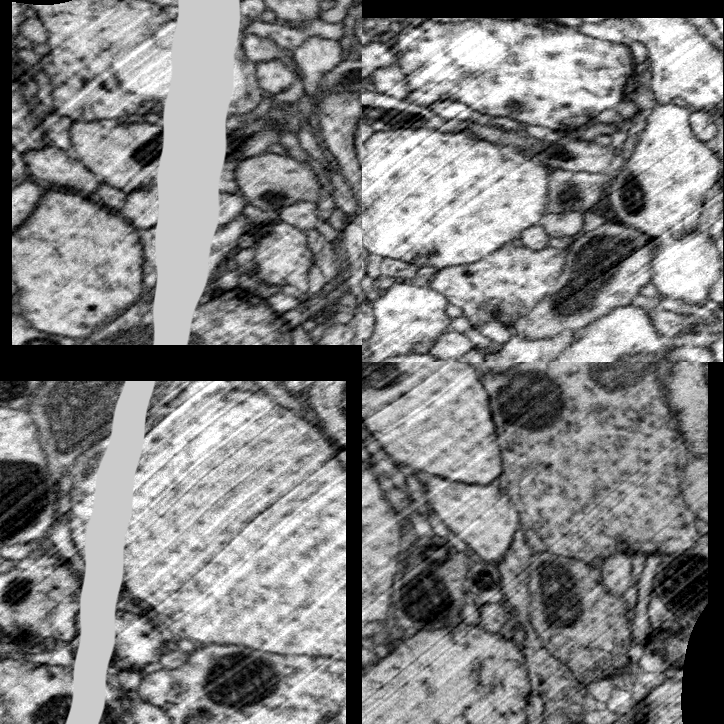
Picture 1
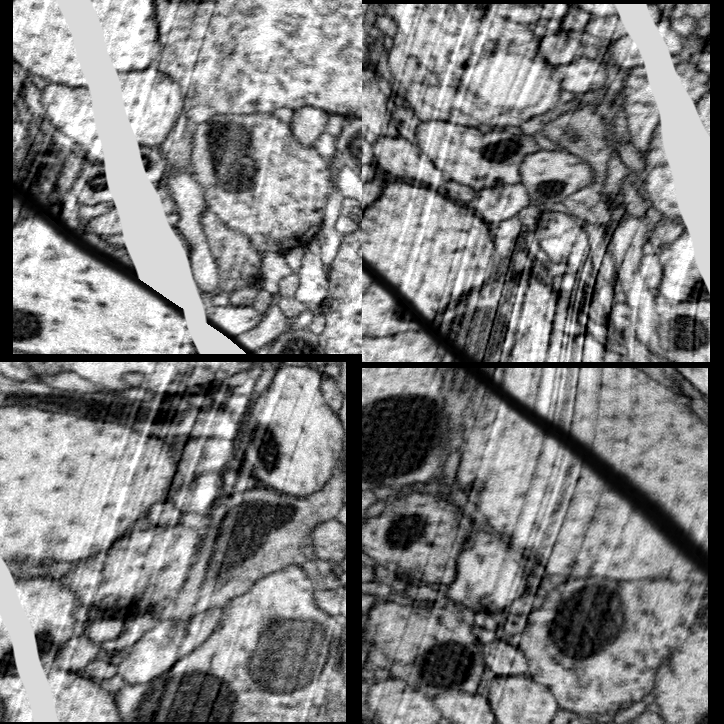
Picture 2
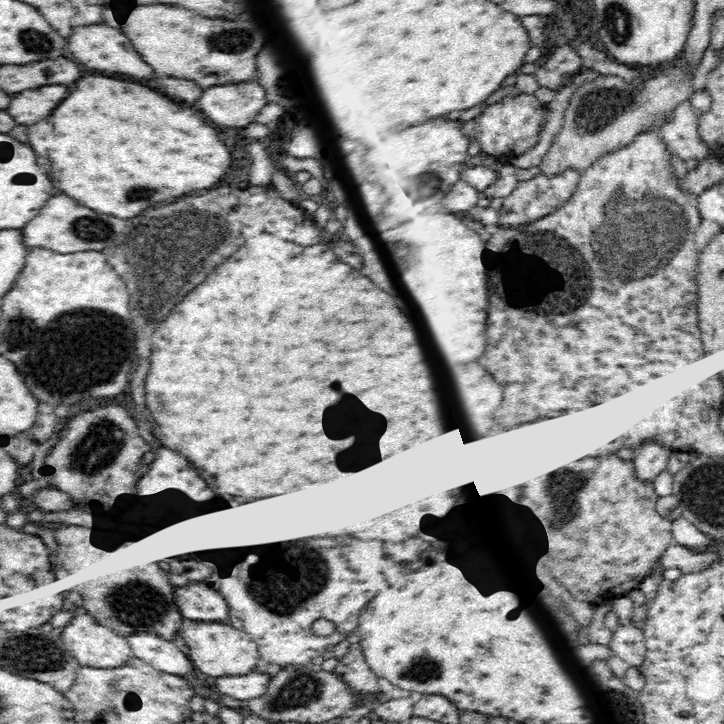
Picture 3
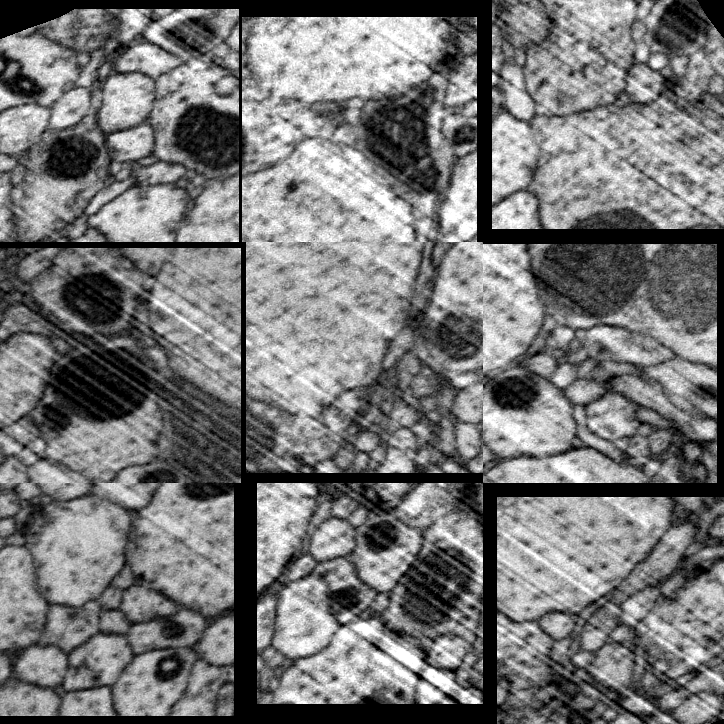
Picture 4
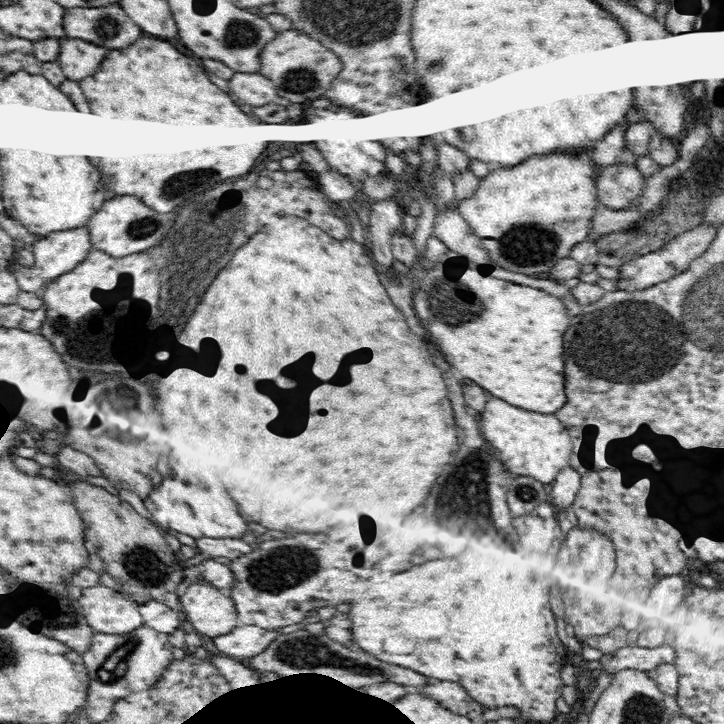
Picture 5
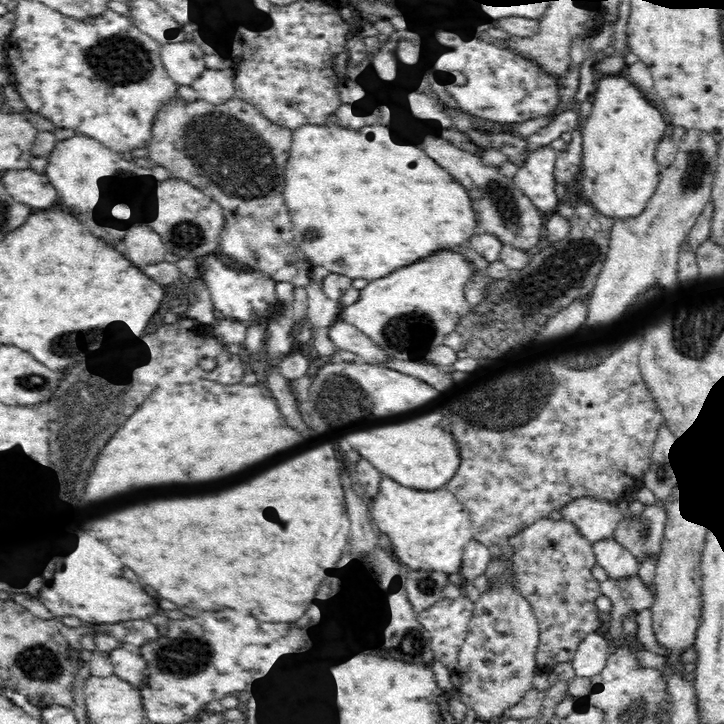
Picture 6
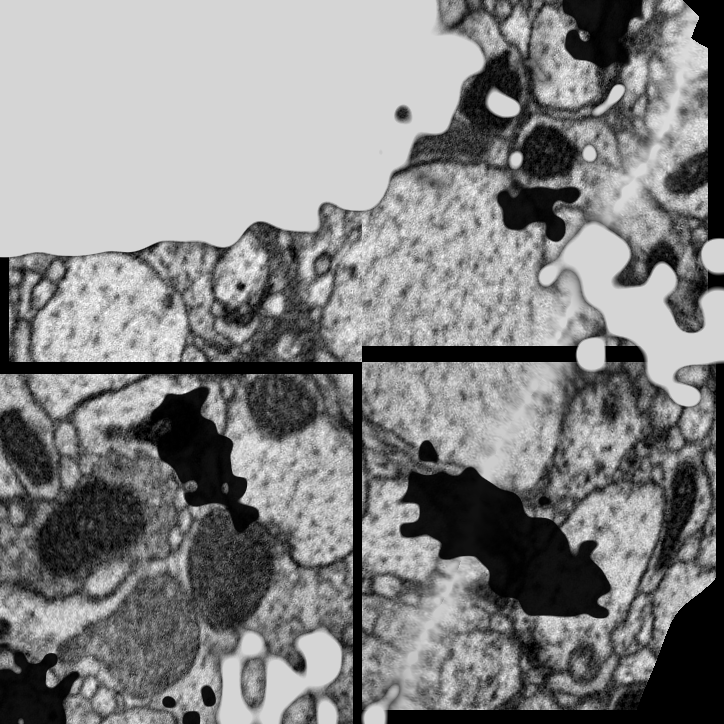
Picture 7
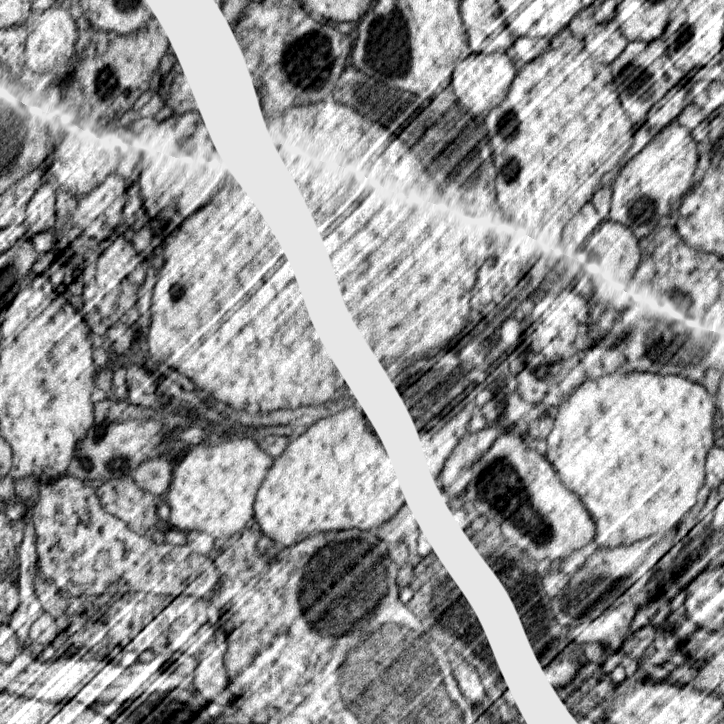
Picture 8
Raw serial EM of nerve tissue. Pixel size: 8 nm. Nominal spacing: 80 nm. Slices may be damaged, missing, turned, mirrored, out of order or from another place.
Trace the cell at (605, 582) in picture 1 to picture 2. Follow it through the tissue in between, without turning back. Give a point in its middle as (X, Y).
(307, 125)

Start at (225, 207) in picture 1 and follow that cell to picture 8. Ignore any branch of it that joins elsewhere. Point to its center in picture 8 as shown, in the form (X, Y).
(576, 229)

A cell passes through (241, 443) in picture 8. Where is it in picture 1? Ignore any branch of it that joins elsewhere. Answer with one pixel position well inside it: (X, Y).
(483, 517)

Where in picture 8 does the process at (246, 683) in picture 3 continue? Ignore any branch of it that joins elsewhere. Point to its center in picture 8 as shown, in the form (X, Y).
(39, 214)

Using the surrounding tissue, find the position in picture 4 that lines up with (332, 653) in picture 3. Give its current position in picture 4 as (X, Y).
(224, 57)

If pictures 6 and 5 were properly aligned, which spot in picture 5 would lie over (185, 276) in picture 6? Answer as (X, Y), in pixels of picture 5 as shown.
(293, 116)

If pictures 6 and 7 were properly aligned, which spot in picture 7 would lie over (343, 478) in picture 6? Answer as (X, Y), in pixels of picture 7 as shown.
(391, 438)

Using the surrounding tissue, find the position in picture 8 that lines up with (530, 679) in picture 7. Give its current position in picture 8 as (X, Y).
(24, 508)

